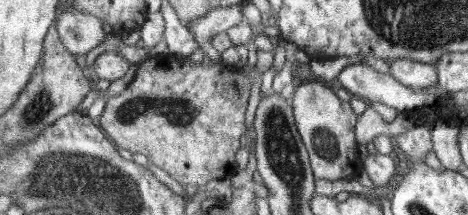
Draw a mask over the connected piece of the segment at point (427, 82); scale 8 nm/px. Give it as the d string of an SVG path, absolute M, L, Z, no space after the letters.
M399 59L388 64L391 75L407 87L432 88L438 83L436 64L421 63L413 59Z

